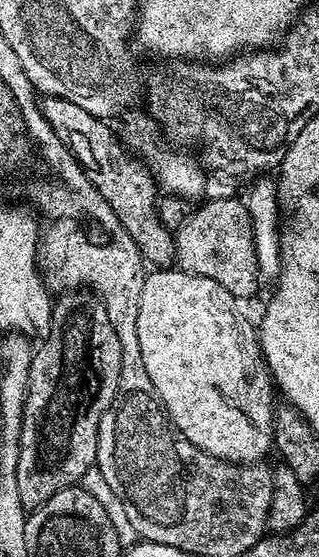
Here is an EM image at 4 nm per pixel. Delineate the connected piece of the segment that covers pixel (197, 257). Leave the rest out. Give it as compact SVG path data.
M222 196L192 211L173 233L176 264L183 272L212 278L239 301L245 302L258 288L260 273L254 249L252 220L245 203Z

